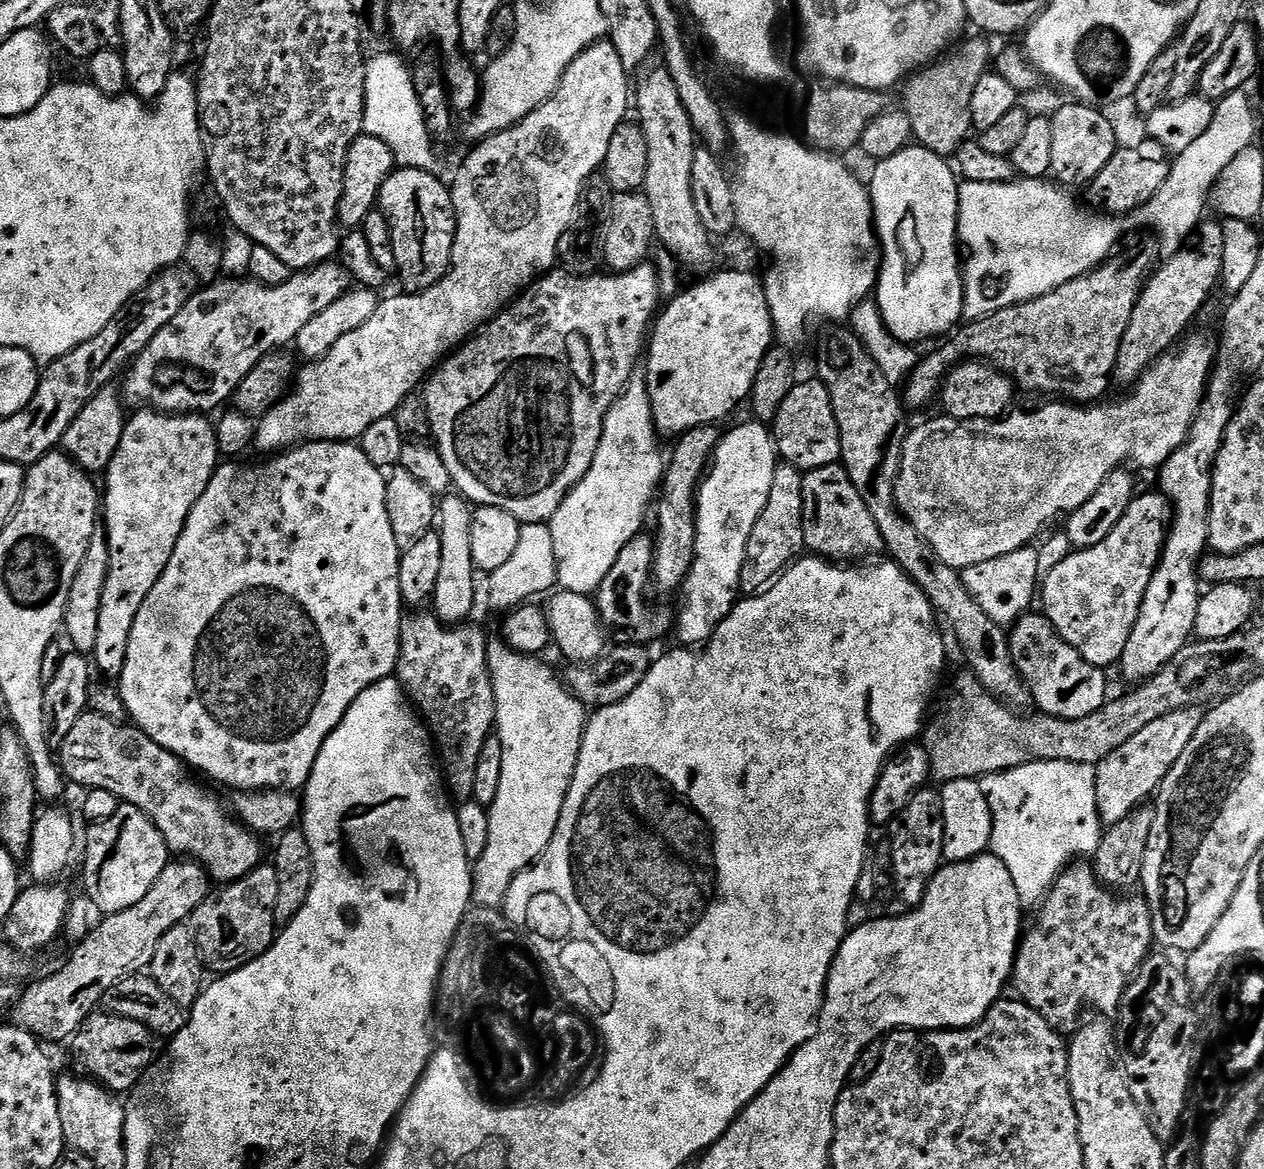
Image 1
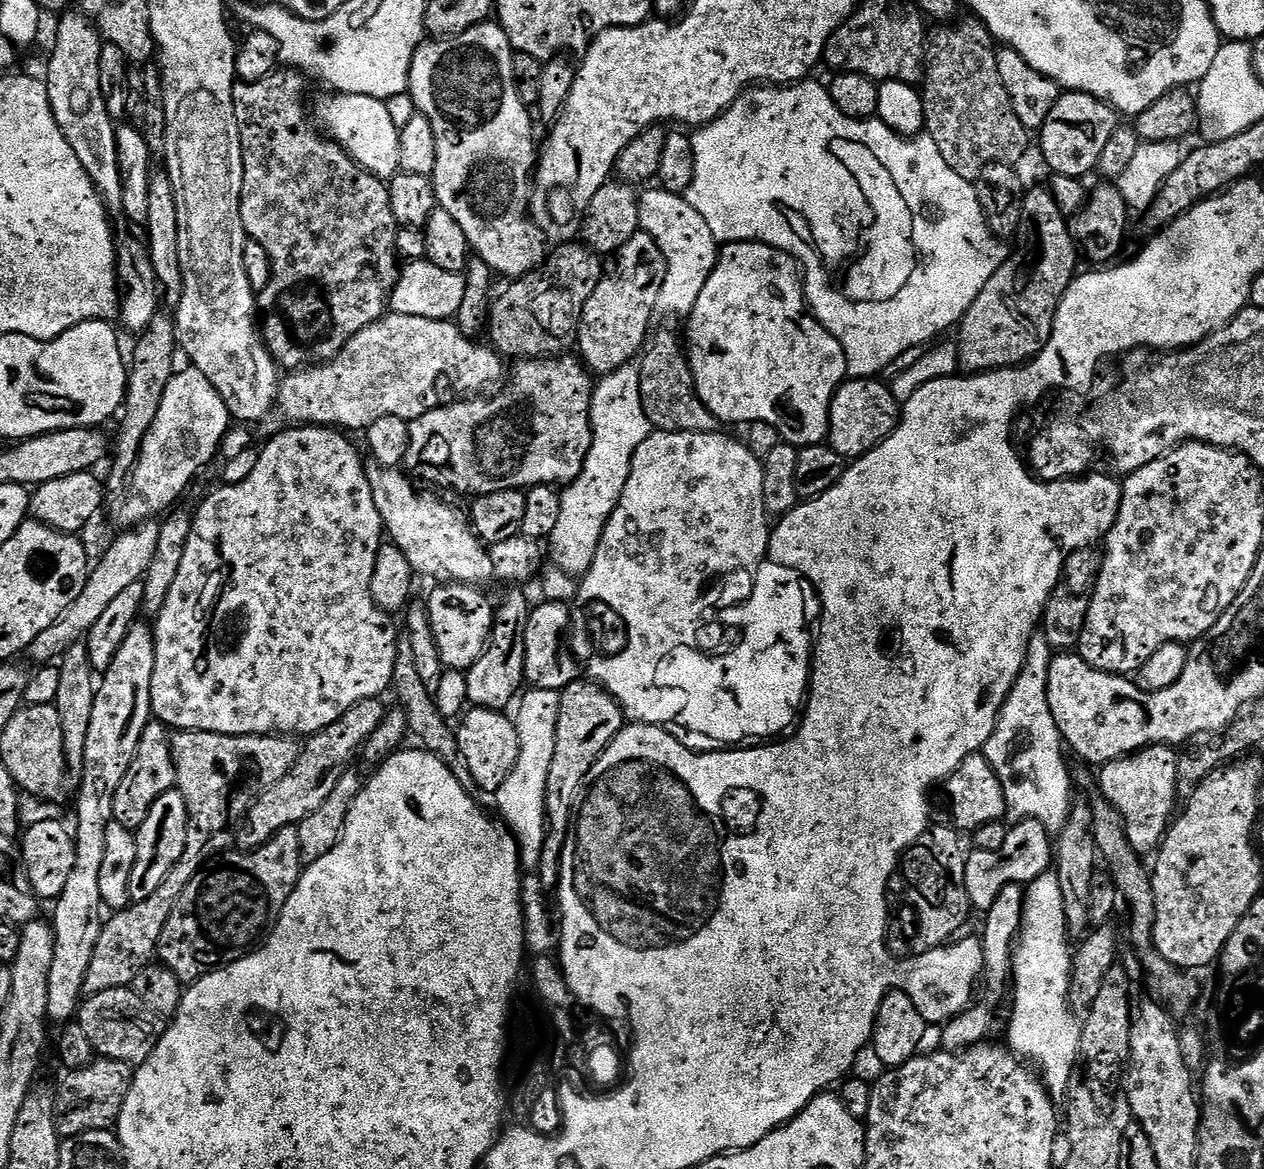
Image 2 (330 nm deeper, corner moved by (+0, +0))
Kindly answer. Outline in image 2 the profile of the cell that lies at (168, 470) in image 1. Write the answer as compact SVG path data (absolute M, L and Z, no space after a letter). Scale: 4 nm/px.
M137 622L130 626L130 634L126 634L126 638L122 642L122 646L118 646L118 654L114 654L114 662L110 662L110 666L103 669L102 676L104 681L99 681L96 689L96 697L94 698L94 710L90 710L90 731L86 733L86 754L84 755L84 778L79 781L78 788L80 793L76 796L76 828L74 824L74 839L76 841L76 861L74 862L74 870L70 870L70 879L66 882L66 886L62 890L62 894L54 902L56 908L50 917L52 933L56 935L56 945L54 946L54 962L50 965L50 994L48 995L48 1019L55 1022L68 1022L77 1015L78 1009L82 1003L84 996L84 979L86 978L86 970L90 970L90 958L94 958L94 946L98 946L98 938L100 937L100 929L102 927L102 901L100 899L100 891L98 890L98 877L102 874L102 862L106 858L106 850L110 847L108 840L108 823L113 823L114 817L112 807L114 806L114 794L118 790L118 786L122 782L122 778L126 778L126 770L130 770L130 762L134 762L134 754L138 750L138 738L142 738L142 730L146 730L146 726L153 719L152 703L150 702L150 682L154 674L154 658L156 657L156 637L153 629L148 628L143 622Z

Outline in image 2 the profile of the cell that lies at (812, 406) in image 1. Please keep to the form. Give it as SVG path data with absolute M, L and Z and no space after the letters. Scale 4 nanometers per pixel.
M848 378L832 395L828 411L828 447L845 461L857 460L874 450L895 430L902 415L901 405L894 398L891 387L876 378Z

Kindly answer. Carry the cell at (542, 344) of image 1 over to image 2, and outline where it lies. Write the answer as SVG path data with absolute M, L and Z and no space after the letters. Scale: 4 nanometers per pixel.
M561 354L555 358L521 359L513 363L516 364L513 368L511 365L508 385L506 380L497 396L488 401L480 400L484 398L461 398L411 421L408 425L410 446L403 467L417 481L425 480L432 484L441 480L456 492L472 492L473 497L506 490L573 484L578 474L582 474L588 451L592 448L590 413L594 405L593 377L587 367L573 356Z

